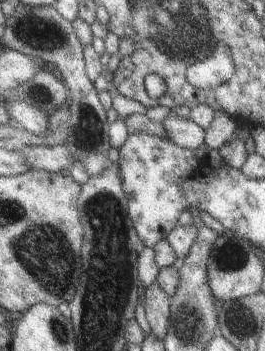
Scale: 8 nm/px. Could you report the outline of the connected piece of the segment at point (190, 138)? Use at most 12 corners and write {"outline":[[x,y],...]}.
{"outline":[[173,112],[161,121],[167,139],[186,149],[203,143],[205,130]]}

